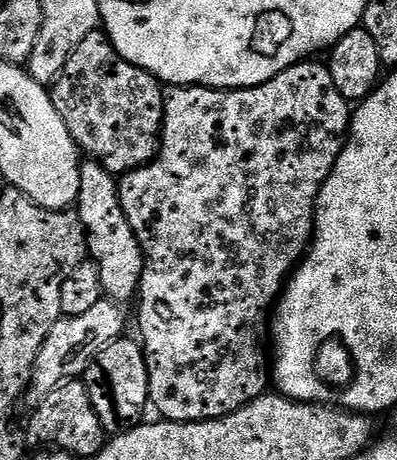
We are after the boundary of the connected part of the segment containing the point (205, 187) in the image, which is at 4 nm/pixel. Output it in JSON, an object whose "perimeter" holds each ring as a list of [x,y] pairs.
{"perimeter":[[[305,59],[301,61],[299,65],[291,65],[286,71],[274,75],[274,79],[270,79],[266,83],[255,85],[249,89],[206,89],[203,85],[182,85],[167,90],[164,98],[164,122],[160,128],[160,152],[157,153],[154,160],[149,161],[148,164],[144,165],[141,169],[132,169],[129,173],[123,174],[118,181],[122,211],[126,211],[126,219],[130,223],[130,227],[138,239],[140,250],[144,252],[144,278],[140,281],[140,292],[138,294],[138,302],[140,301],[140,334],[138,334],[138,337],[142,342],[146,367],[148,368],[148,399],[151,408],[153,410],[156,408],[157,411],[160,412],[157,414],[159,414],[163,420],[209,421],[210,419],[225,417],[234,411],[238,411],[242,407],[246,407],[246,403],[258,399],[269,388],[270,353],[269,350],[267,353],[260,344],[263,343],[264,337],[266,341],[266,334],[270,329],[269,321],[278,304],[278,298],[283,294],[286,288],[286,282],[291,278],[297,266],[299,266],[311,242],[314,218],[316,215],[316,200],[320,194],[320,189],[326,183],[326,179],[332,174],[332,168],[338,159],[338,155],[344,150],[344,142],[348,136],[349,124],[350,103],[344,98],[342,91],[338,91],[338,87],[334,87],[334,79],[330,79],[330,71],[328,70],[327,64],[320,62],[319,65],[316,59]]]}

